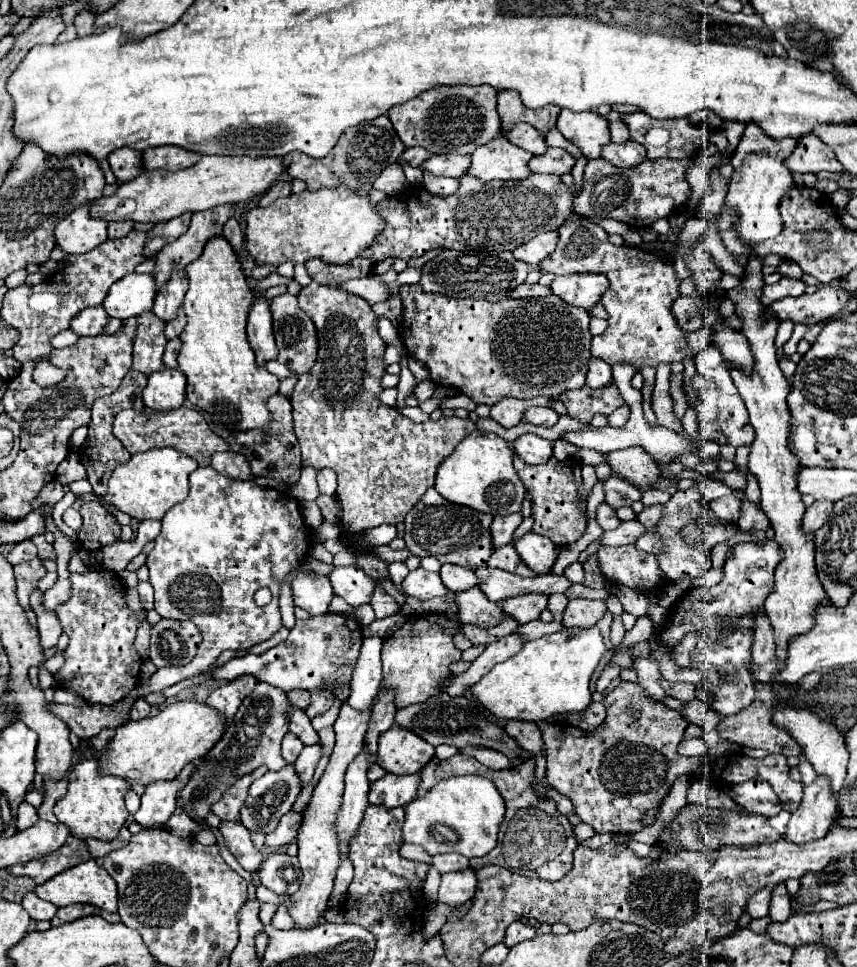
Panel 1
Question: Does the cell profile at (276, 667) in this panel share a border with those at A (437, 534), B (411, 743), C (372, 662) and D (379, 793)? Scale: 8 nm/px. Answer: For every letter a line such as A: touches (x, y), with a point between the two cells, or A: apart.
A: apart
B: apart
C: touches (353, 669)
D: apart

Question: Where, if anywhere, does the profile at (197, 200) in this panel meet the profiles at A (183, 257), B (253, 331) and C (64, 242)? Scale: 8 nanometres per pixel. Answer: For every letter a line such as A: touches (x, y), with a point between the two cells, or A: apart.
A: touches (214, 207)
B: apart
C: touches (96, 217)

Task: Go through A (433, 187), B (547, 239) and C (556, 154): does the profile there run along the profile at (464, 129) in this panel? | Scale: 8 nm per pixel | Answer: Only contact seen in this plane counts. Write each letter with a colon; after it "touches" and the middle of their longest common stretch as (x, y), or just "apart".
A: apart
B: apart
C: apart

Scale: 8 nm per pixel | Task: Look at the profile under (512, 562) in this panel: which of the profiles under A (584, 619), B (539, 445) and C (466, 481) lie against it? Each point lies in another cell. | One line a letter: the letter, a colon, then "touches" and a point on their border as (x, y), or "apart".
A: apart
B: apart
C: apart

